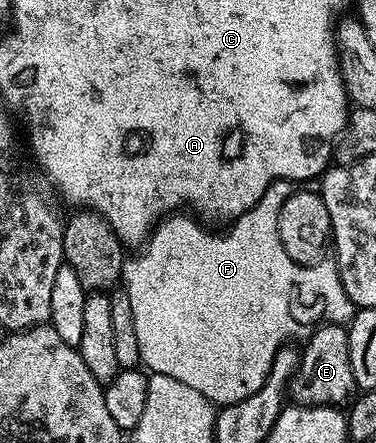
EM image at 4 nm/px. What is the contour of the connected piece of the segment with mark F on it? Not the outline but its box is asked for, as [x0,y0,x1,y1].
[122,180,358,406]

